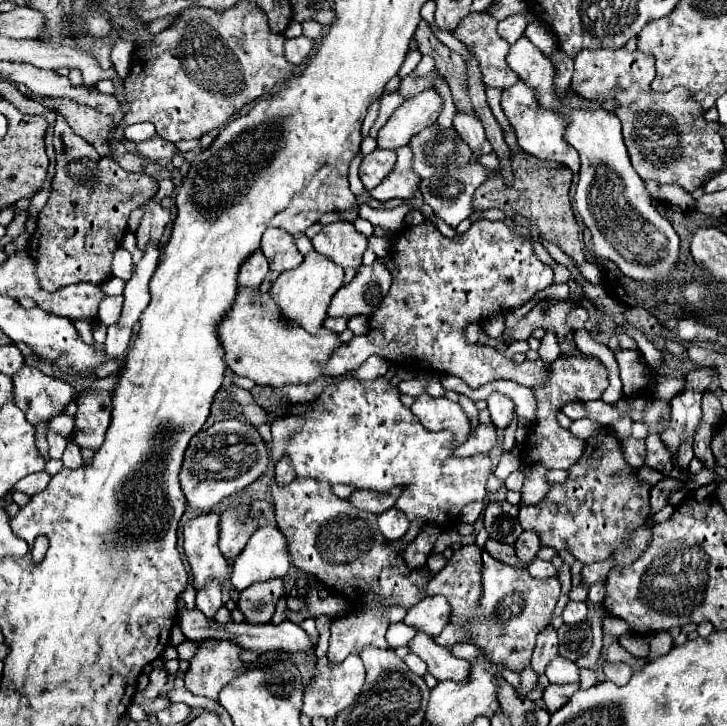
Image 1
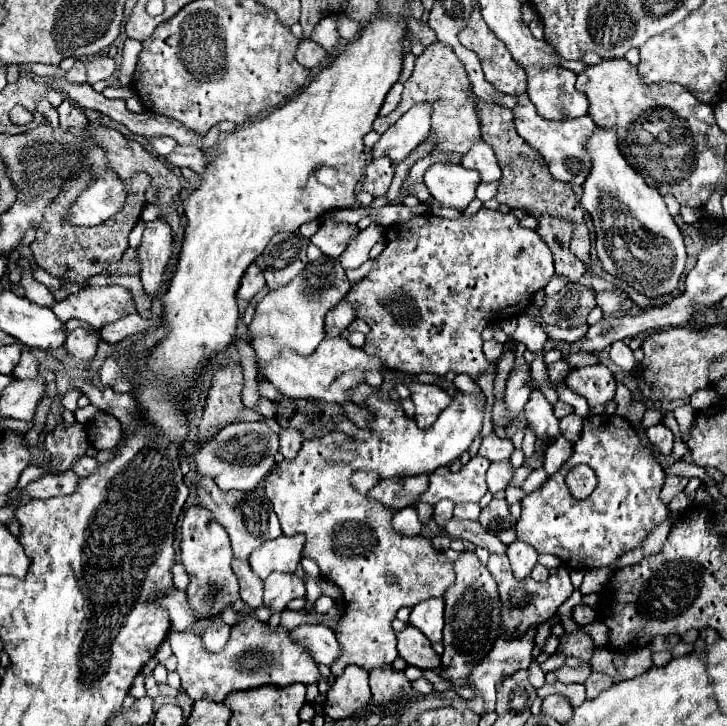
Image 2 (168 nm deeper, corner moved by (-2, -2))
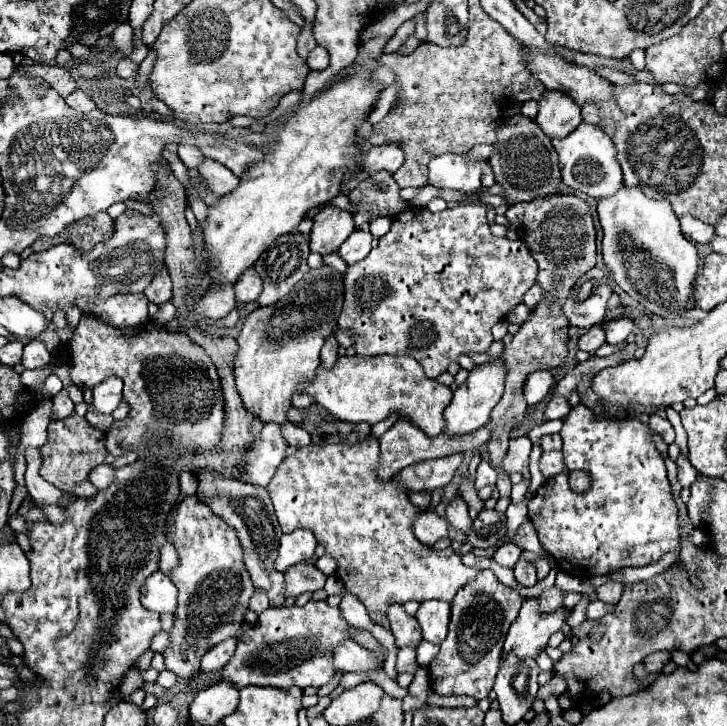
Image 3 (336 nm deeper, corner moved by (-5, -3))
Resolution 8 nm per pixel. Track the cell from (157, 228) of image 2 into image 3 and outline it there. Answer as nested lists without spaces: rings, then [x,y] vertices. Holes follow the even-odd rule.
[[[163,269],[159,275],[155,275],[155,279],[147,285],[145,295],[151,303],[157,303],[157,305],[171,299],[171,277],[169,277],[167,269]]]

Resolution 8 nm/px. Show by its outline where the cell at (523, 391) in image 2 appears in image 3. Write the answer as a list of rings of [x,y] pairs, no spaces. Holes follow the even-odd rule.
[[[537,371],[537,373],[531,373],[525,381],[525,399],[529,405],[535,405],[535,403],[541,403],[545,399],[545,395],[549,393],[551,385],[555,383],[551,371]]]

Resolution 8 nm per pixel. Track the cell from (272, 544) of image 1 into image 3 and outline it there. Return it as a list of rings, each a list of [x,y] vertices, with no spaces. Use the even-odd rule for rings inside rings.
[[[299,529],[293,533],[287,533],[281,537],[279,545],[279,557],[275,561],[275,569],[285,571],[291,565],[297,565],[299,561],[307,561],[313,557],[317,547],[317,539],[309,529]]]

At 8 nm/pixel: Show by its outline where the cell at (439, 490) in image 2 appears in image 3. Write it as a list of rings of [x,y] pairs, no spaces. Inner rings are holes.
[[[481,461],[479,467],[477,467],[475,489],[481,489],[485,485],[495,485],[495,483],[497,483],[497,471],[487,461]]]

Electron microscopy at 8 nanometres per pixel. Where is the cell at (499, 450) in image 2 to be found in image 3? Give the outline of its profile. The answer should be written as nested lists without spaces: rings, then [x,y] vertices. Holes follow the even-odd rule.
[[[517,437],[509,441],[509,451],[503,459],[503,469],[507,473],[523,473],[529,467],[529,455],[531,455],[531,443],[529,437]]]

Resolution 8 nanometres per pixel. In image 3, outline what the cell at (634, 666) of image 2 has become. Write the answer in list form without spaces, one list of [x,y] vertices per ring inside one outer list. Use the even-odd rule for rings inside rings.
[[[657,651],[657,653],[651,653],[647,659],[645,659],[645,667],[649,673],[659,673],[663,669],[665,663],[671,661],[671,653],[669,651]]]

